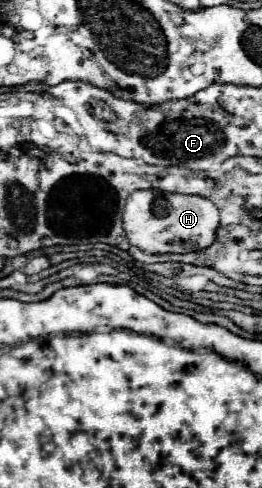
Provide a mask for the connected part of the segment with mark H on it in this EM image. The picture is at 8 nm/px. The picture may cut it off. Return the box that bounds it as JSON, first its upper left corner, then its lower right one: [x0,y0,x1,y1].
[122,191,218,253]

